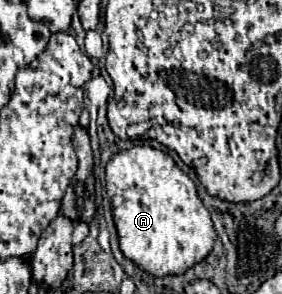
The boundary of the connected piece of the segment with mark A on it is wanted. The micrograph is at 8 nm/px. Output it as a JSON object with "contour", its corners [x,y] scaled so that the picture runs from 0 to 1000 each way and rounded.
{"contour":[[[521,493],[465,500],[379,554],[372,595],[422,840],[500,922],[543,942],[642,935],[748,861],[770,806],[748,731],[713,690],[691,622],[592,520]]]}

